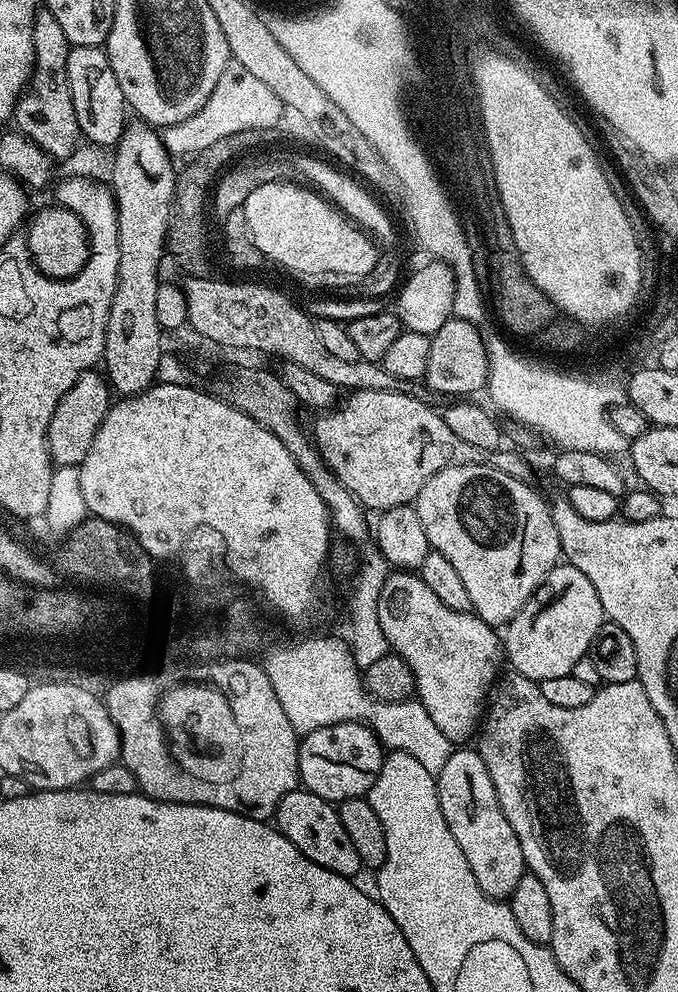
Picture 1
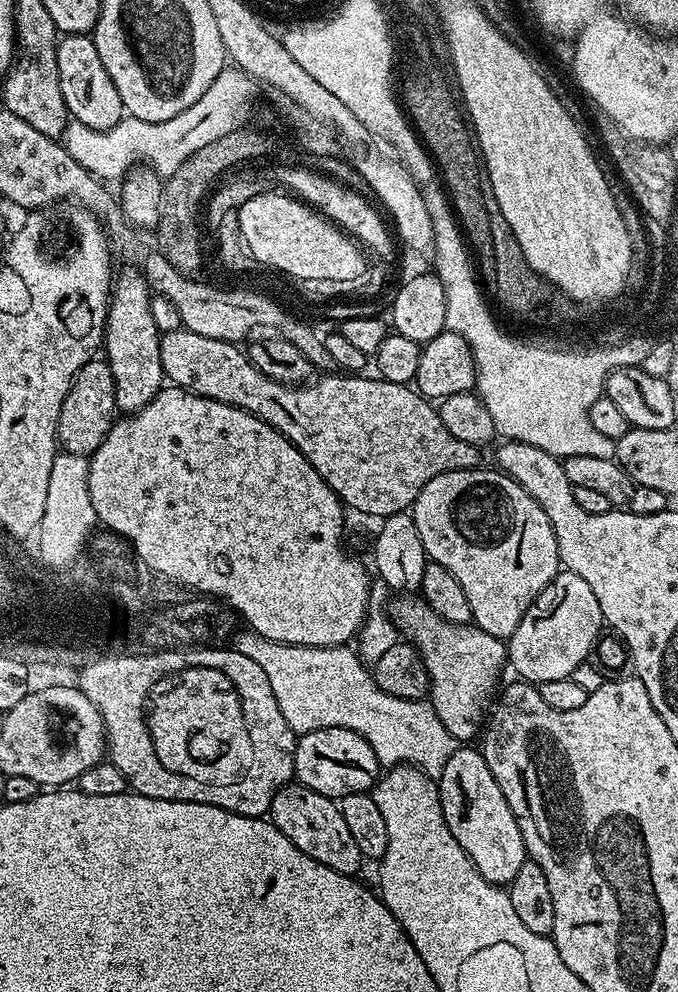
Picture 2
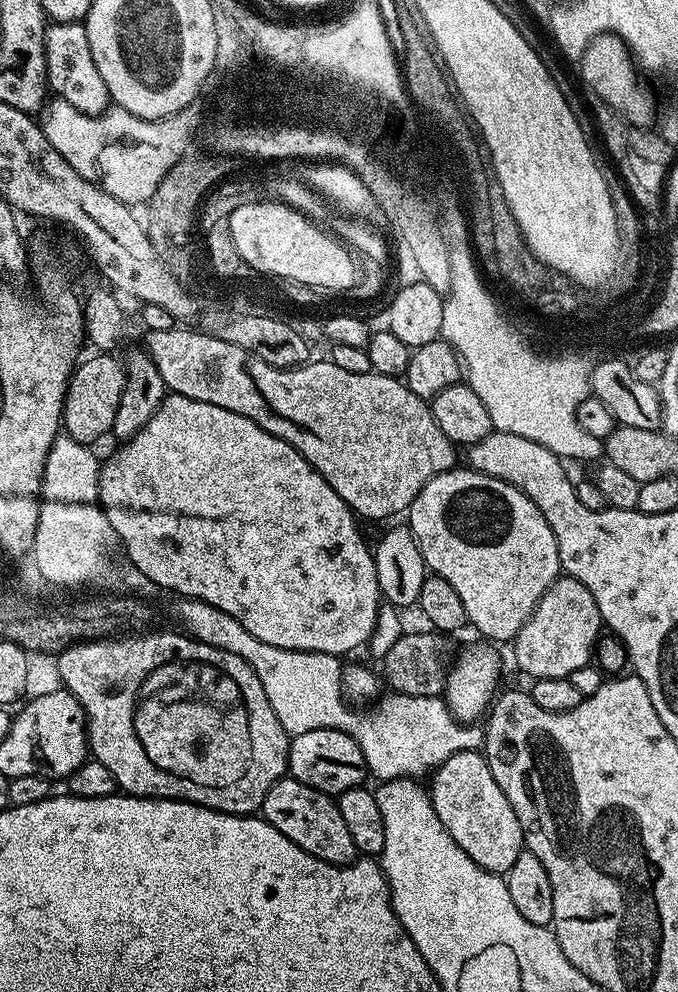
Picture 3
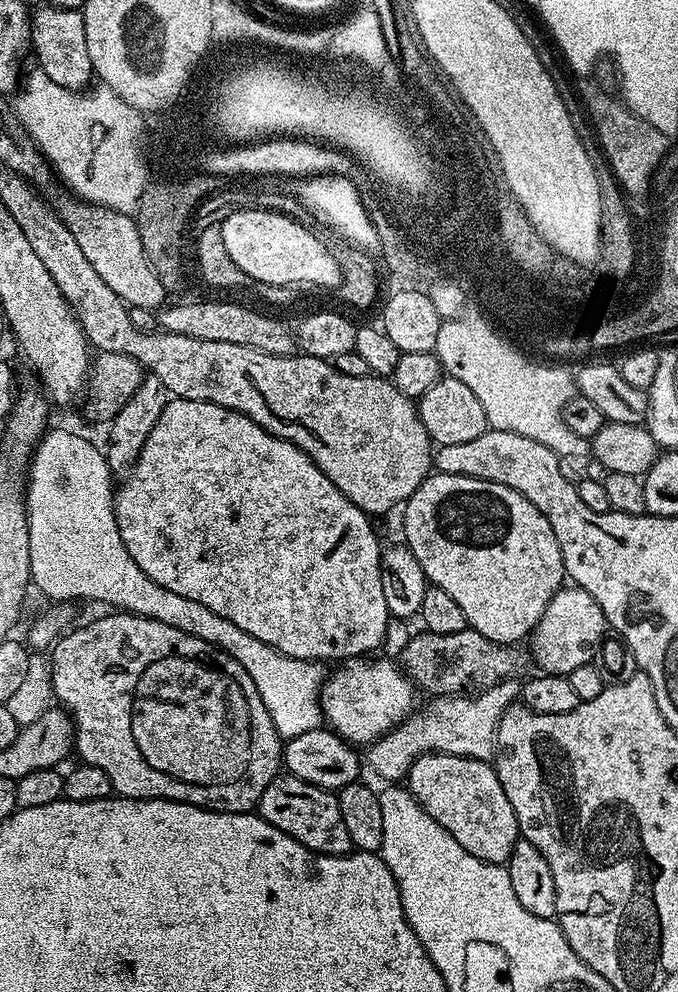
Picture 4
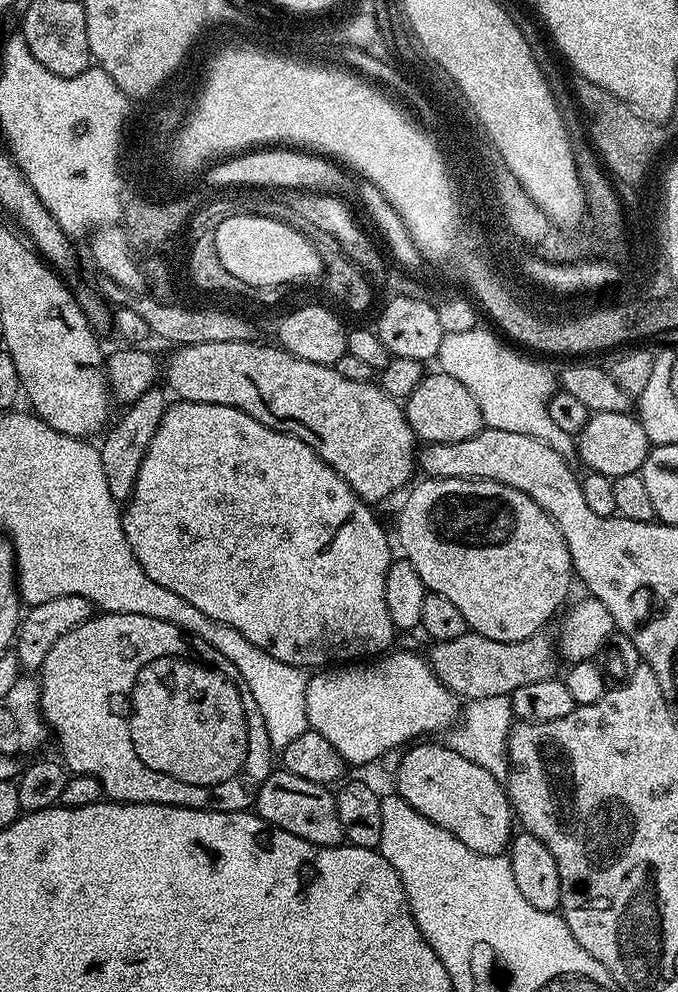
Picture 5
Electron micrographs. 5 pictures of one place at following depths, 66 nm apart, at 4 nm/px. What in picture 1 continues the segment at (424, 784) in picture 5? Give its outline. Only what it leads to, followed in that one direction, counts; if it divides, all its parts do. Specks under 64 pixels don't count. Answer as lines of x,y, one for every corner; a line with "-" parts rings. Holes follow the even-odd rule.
457,747
436,776
442,818
446,818
450,834
454,834
454,842
462,846
462,854
466,854
466,862
470,862
470,870
474,870
474,882
482,886
490,899
504,902
511,898
514,886
518,886
524,876
524,855
514,826
506,822
506,814
502,814
502,806
498,806
498,794
490,770
486,770
486,762
482,762
479,751
470,749

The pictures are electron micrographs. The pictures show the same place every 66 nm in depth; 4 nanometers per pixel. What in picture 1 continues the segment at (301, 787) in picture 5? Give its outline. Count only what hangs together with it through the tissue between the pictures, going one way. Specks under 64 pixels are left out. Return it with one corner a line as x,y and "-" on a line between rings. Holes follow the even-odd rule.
307,790
286,794
286,798
282,798
276,807
274,827
291,844
298,846
310,862
318,862
318,866
349,878
356,878
362,872
358,850
354,850
354,842
350,842
350,834
346,834
346,826
342,826
342,818
333,801
318,798
318,794

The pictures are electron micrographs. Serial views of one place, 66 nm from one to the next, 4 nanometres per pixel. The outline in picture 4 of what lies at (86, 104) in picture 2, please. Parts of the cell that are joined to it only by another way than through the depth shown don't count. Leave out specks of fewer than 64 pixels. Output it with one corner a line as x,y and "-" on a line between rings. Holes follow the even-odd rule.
45,8
32,12
32,46
36,52
35,63
46,74
46,78
66,86
66,90
78,92
93,83
94,73
90,62
90,50
86,50
86,26
83,11
74,8

